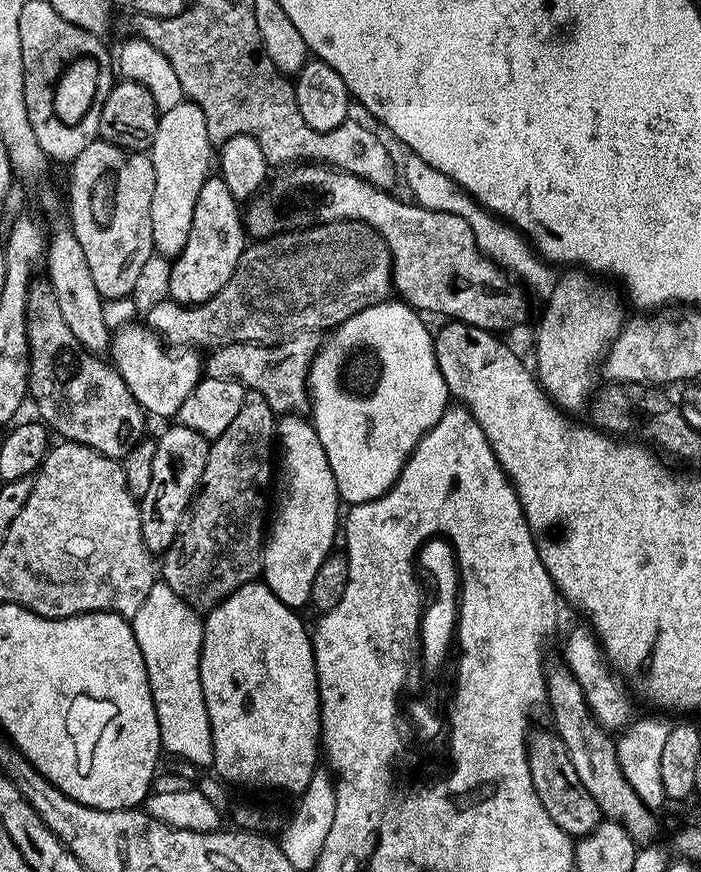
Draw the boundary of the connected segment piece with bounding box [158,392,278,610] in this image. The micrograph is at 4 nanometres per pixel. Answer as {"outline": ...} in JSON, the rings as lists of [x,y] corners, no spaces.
{"outline":[[[248,392],[244,405],[238,414],[235,415],[230,422],[230,426],[226,426],[226,430],[222,430],[222,434],[215,437],[208,445],[208,457],[206,458],[206,466],[202,470],[202,478],[200,486],[196,490],[195,496],[192,497],[192,503],[188,506],[188,511],[184,513],[184,520],[180,524],[180,528],[176,531],[176,537],[172,545],[162,553],[162,560],[158,568],[159,575],[162,577],[163,583],[170,586],[170,590],[174,590],[174,594],[178,594],[178,598],[182,598],[182,602],[186,602],[190,607],[197,610],[207,610],[213,608],[216,604],[221,604],[230,593],[238,590],[244,584],[251,584],[261,575],[262,572],[262,549],[266,539],[266,516],[264,520],[264,495],[269,495],[270,485],[274,480],[274,437],[276,435],[277,417],[273,410],[262,398],[262,394],[257,392]]]}

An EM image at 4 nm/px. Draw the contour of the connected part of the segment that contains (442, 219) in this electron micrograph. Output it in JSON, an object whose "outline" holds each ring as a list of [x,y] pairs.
{"outline":[[[300,162],[295,166],[285,167],[283,170],[271,177],[265,183],[264,187],[247,201],[246,207],[242,212],[242,223],[246,229],[247,235],[252,238],[267,238],[270,236],[278,236],[281,232],[294,232],[302,228],[310,228],[318,224],[330,224],[339,222],[341,220],[357,220],[363,224],[369,224],[370,227],[376,231],[384,240],[390,254],[392,255],[392,287],[395,295],[399,297],[403,303],[416,309],[421,314],[429,314],[428,312],[437,312],[438,315],[444,316],[440,318],[447,318],[448,320],[460,320],[464,324],[470,326],[478,326],[487,332],[494,332],[497,334],[504,334],[507,328],[516,328],[519,324],[524,324],[528,320],[528,296],[529,293],[509,273],[503,271],[498,264],[493,264],[476,244],[474,238],[474,230],[470,230],[470,222],[466,222],[466,218],[462,218],[453,212],[435,212],[429,208],[422,208],[415,202],[409,202],[407,199],[399,200],[398,197],[392,196],[391,191],[375,188],[370,182],[366,182],[362,178],[358,178],[349,172],[341,172],[339,168],[329,168],[326,164],[313,164],[311,162]]]}

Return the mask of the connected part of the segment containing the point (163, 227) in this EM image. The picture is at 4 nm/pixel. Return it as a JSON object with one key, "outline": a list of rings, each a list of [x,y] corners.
{"outline":[[[191,102],[174,106],[174,110],[160,113],[158,130],[154,134],[154,142],[150,149],[154,166],[154,198],[150,201],[150,230],[152,231],[152,247],[167,258],[174,258],[186,244],[190,234],[190,222],[194,222],[194,206],[198,202],[198,190],[202,190],[205,180],[210,175],[208,163],[214,160],[214,145],[206,134],[206,118],[202,118],[202,110]]]}

